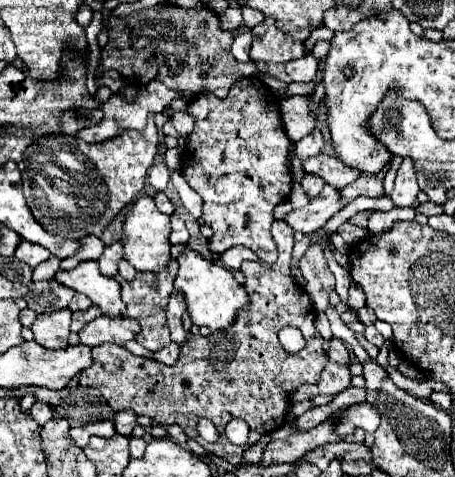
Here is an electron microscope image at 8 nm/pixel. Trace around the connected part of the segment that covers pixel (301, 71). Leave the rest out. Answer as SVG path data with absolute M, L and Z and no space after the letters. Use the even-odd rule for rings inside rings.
M302 56L286 64L286 72L294 82L312 82L318 72L318 62L314 56Z

